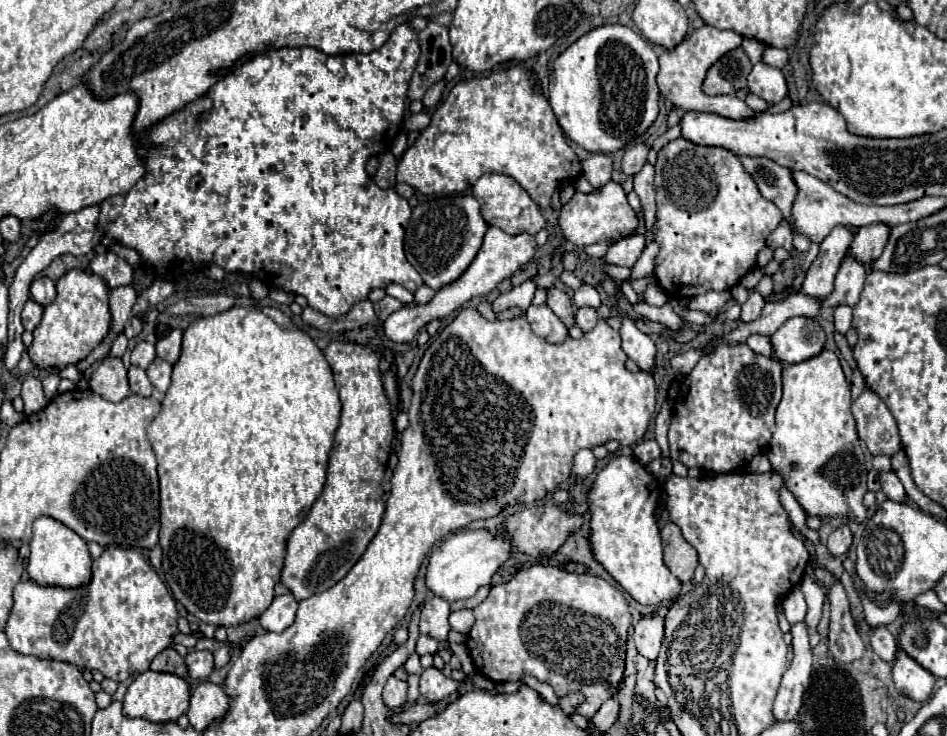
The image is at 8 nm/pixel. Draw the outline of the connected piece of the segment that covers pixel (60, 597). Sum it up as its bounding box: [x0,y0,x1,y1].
[6,546,178,682]

